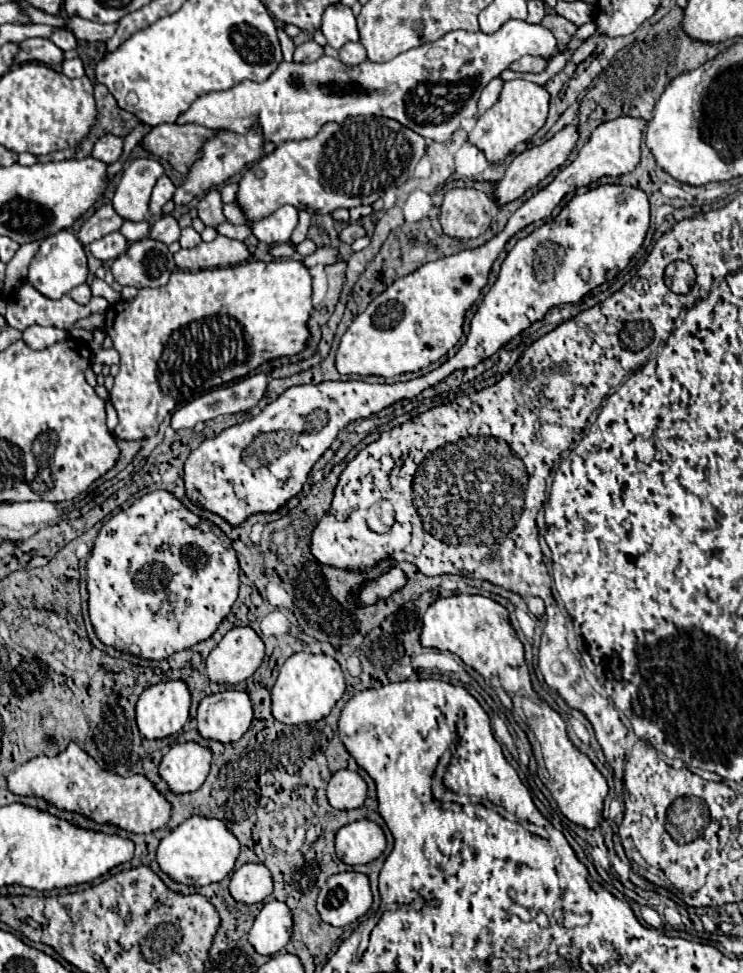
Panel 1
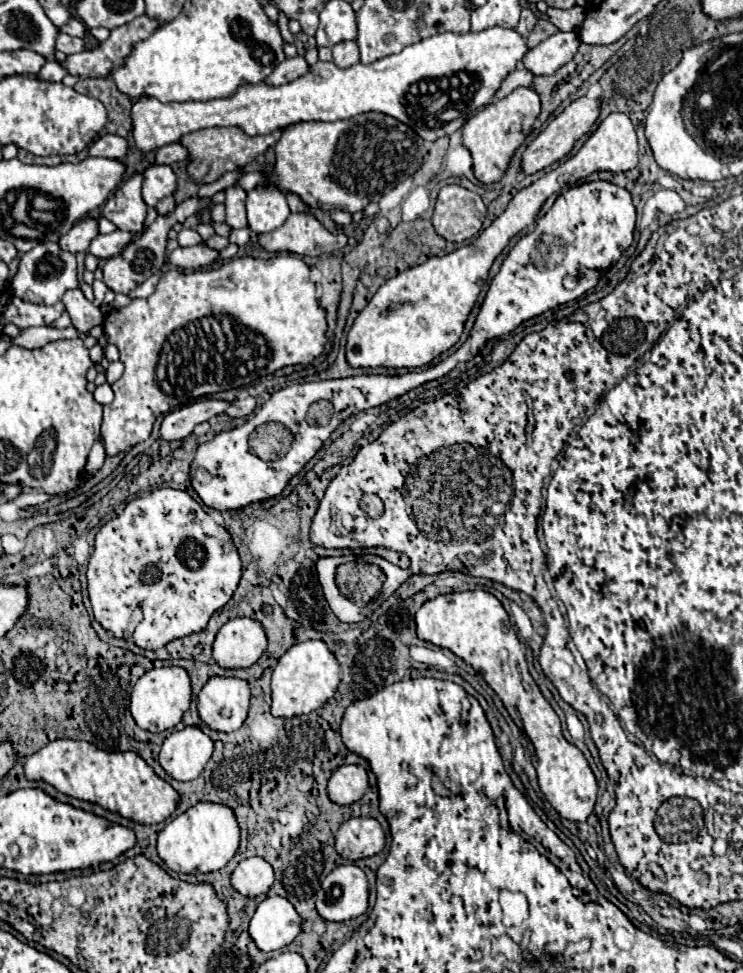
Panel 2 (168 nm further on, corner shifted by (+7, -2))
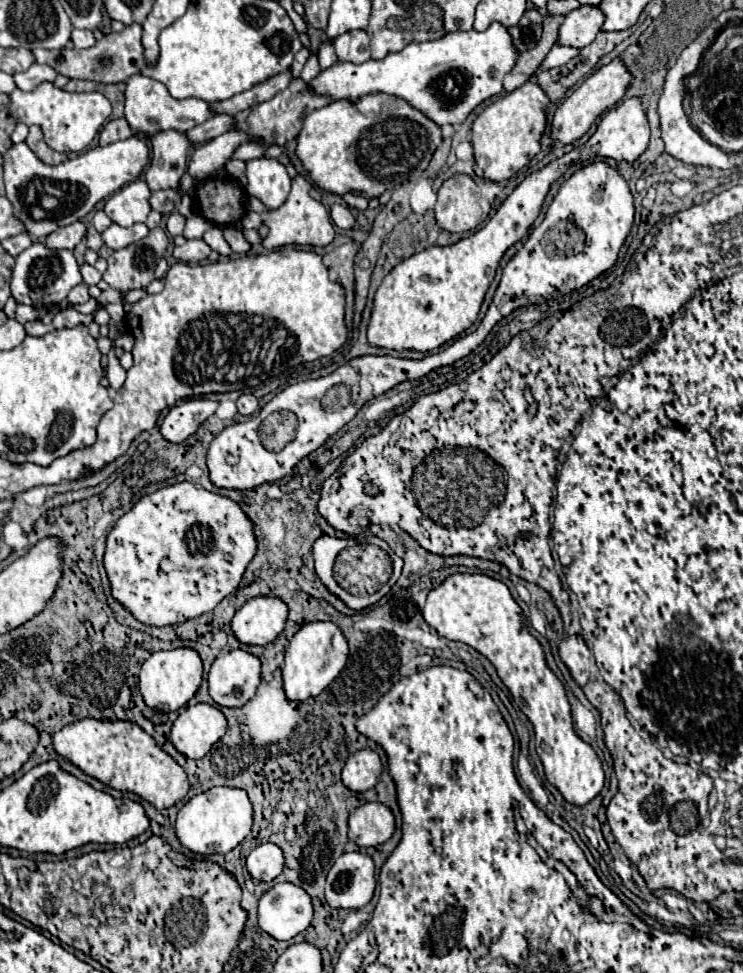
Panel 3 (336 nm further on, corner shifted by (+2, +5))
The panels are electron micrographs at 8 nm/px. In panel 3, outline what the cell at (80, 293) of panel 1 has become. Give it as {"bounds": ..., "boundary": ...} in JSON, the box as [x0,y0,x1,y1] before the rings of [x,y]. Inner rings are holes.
{"bounds":[67,284,89,304],"boundary":[[[77,284],[71,292],[69,292],[69,296],[67,296],[67,302],[71,302],[71,304],[83,304],[83,302],[87,302],[89,300],[89,294],[87,294],[87,284]]]}

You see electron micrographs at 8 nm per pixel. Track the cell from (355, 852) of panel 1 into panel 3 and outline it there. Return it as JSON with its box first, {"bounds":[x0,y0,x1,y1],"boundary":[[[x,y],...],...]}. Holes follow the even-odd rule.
{"bounds":[349,802,395,846],"boundary":[[[365,802],[349,816],[349,838],[357,846],[377,846],[395,832],[395,816],[381,802]]]}

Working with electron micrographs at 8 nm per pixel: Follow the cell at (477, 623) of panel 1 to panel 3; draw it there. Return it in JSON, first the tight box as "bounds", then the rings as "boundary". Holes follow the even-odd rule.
{"bounds":[423,574,605,806],"boundary":[[[453,574],[429,592],[423,618],[441,636],[473,646],[493,662],[513,700],[535,728],[537,754],[545,766],[547,780],[557,786],[571,804],[583,806],[593,800],[605,782],[601,760],[595,750],[575,734],[565,688],[547,666],[543,646],[529,634],[523,622],[523,610],[509,588],[487,574]]]}

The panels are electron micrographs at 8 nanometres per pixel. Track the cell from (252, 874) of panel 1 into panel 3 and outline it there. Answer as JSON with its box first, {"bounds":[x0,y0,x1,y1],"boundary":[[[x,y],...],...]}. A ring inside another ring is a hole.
{"bounds":[247,842,283,882],"boundary":[[[265,842],[261,846],[257,846],[249,856],[247,856],[247,868],[249,874],[255,880],[261,882],[271,882],[273,878],[277,878],[283,870],[283,852],[277,844],[273,842]]]}

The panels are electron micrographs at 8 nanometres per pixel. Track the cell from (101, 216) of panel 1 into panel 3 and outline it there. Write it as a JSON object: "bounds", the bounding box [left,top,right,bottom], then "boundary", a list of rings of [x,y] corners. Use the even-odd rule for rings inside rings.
{"bounds":[43,222,87,250],"boundary":[[[73,222],[69,226],[61,226],[55,232],[51,232],[49,236],[45,236],[43,244],[51,250],[73,250],[81,242],[85,232],[87,232],[87,226],[83,222]]]}

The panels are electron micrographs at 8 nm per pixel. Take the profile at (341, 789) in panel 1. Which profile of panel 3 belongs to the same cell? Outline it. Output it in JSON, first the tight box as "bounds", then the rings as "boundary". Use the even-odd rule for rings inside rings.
{"bounds":[343,750,383,792],"boundary":[[[359,750],[345,762],[343,784],[353,792],[365,792],[377,784],[381,770],[383,764],[375,750]]]}

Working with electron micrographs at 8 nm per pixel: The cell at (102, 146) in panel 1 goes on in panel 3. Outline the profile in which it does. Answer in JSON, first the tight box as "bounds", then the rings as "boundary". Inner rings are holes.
{"bounds":[99,118,133,146],"boundary":[[[117,118],[117,120],[111,120],[103,126],[103,130],[99,134],[99,144],[107,146],[107,144],[113,144],[113,142],[119,142],[119,140],[127,140],[131,136],[133,136],[133,130],[129,128],[127,120]]]}

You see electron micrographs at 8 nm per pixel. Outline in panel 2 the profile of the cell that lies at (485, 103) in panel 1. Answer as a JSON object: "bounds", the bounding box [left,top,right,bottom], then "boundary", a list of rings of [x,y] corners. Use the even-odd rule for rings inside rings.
{"bounds":[494,69,534,99],"boundary":[[[516,69],[516,71],[512,71],[504,81],[502,81],[502,87],[494,93],[494,99],[502,99],[502,97],[506,97],[508,93],[512,93],[516,87],[520,87],[520,85],[530,85],[530,81],[534,79],[534,75],[530,73],[530,71],[524,71],[524,69]]]}

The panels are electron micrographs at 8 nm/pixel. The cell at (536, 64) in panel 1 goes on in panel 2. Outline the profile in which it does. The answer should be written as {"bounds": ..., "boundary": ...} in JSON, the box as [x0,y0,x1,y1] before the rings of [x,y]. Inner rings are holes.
{"bounds":[522,31,580,77],"boundary":[[[558,31],[556,35],[548,37],[546,41],[530,49],[522,59],[522,67],[536,77],[552,75],[556,69],[560,69],[564,63],[568,63],[574,57],[578,45],[580,45],[578,33]]]}

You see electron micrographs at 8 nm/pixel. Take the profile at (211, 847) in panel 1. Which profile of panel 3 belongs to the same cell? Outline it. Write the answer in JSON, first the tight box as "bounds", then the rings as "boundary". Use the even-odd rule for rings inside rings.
{"bounds":[175,788,253,854],"boundary":[[[211,788],[207,792],[201,792],[193,796],[177,814],[175,832],[179,842],[199,854],[225,854],[239,846],[245,836],[251,832],[253,826],[253,806],[249,802],[249,796],[241,788]]]}

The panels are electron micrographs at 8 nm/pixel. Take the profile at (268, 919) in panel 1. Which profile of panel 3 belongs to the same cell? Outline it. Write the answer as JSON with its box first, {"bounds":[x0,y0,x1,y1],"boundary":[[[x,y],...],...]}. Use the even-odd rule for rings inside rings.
{"bounds":[259,884,313,940],"boundary":[[[275,884],[259,900],[259,926],[275,940],[291,940],[313,920],[311,896],[297,884]]]}

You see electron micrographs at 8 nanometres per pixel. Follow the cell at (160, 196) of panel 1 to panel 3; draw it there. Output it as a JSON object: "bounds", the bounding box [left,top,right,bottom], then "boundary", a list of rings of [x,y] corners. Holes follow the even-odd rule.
{"bounds":[145,130,191,192],"boundary":[[[163,130],[151,138],[153,158],[145,172],[145,180],[151,192],[177,188],[179,178],[187,170],[187,152],[191,150],[191,140],[185,132]]]}

